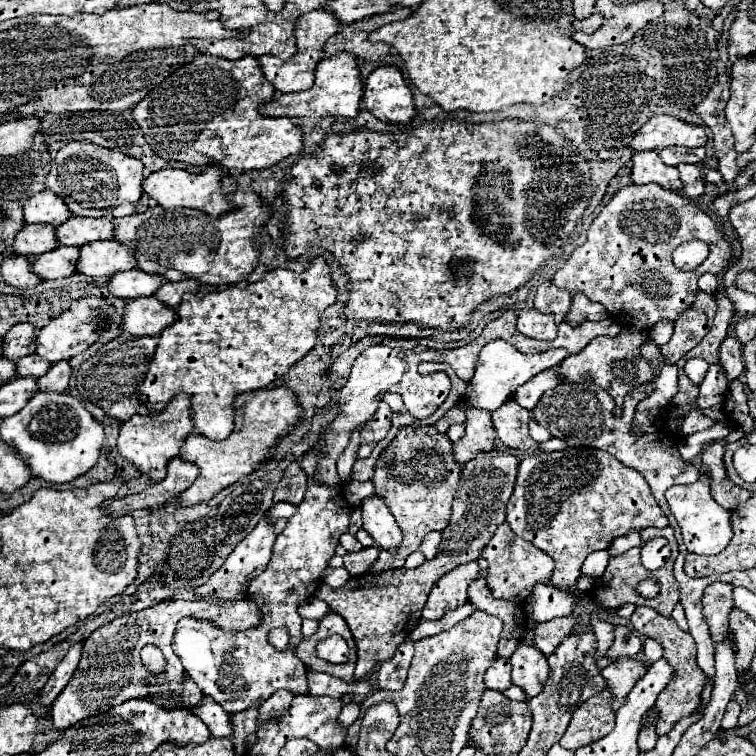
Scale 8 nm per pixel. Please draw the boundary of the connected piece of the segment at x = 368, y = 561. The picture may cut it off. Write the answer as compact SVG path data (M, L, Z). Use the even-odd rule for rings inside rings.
M364 547L360 551L346 553L344 555L344 567L348 569L350 575L362 575L376 561L376 557L378 557L378 549L376 547Z

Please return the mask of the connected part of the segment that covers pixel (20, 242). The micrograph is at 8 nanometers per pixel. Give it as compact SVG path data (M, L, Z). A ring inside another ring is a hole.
M24 225L14 243L12 243L12 251L16 255L40 255L44 251L50 251L58 245L56 237L54 237L54 227L50 225Z

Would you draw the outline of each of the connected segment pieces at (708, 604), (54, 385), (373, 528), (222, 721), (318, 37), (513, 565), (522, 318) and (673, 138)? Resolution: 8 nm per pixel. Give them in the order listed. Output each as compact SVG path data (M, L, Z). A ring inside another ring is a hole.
M722 581L710 583L706 587L702 607L704 607L704 619L710 627L710 637L714 641L714 647L720 643L726 643L728 641L728 613L730 613L730 607L734 607L732 585Z
M58 361L50 367L50 371L42 377L36 379L38 389L40 391L64 391L68 387L68 379L70 379L70 365L68 361Z
M374 493L366 499L362 499L360 511L362 511L362 519L364 519L362 527L374 537L378 547L394 551L402 541L402 531L396 525L384 497L378 497Z
M206 697L200 707L196 709L196 715L206 723L210 729L212 737L230 737L230 727L228 727L228 713L210 697Z
M310 11L298 17L296 27L294 27L294 37L296 37L296 53L288 59L288 61L280 61L272 55L260 55L256 57L260 63L260 69L264 73L264 77L274 85L276 91L280 93L292 93L292 91L306 91L310 89L310 85L314 83L314 67L318 65L318 61L324 57L322 55L322 47L326 43L328 37L332 37L334 33L340 31L340 23L334 19L334 15L330 15L330 11Z
M502 523L496 529L492 539L484 547L482 557L486 557L486 561L488 561L488 571L490 571L488 585L490 585L492 595L496 599L506 599L506 601L514 601L514 603L522 603L530 595L530 589L536 583L548 583L550 573L554 569L552 557L542 553L540 549L536 549L532 543L516 537L508 523Z
M522 309L518 311L518 323L516 329L528 337L546 341L554 339L558 333L558 325L554 323L552 313L542 313L538 309Z
M654 115L650 117L632 137L630 149L634 151L654 151L668 145L684 145L684 147L700 147L706 143L704 127L684 123L670 115Z

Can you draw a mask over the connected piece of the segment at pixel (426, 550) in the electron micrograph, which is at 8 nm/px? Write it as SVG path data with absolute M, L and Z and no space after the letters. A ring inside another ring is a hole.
M430 531L428 537L420 543L420 551L424 553L426 559L434 559L438 553L438 543L440 543L440 533L438 531Z

